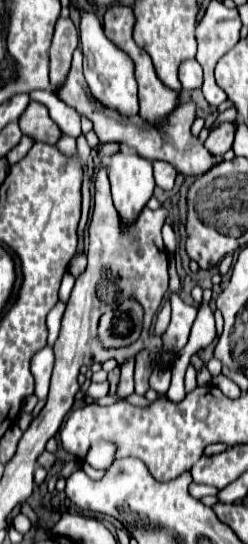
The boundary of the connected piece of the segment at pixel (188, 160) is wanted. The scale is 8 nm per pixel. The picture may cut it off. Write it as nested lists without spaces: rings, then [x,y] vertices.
[[[77,48],[75,54],[73,54],[71,72],[69,72],[63,88],[57,92],[57,96],[65,104],[73,106],[81,116],[87,116],[93,122],[93,132],[97,134],[97,138],[99,138],[101,144],[117,142],[121,146],[129,146],[129,148],[137,150],[139,156],[149,158],[149,160],[171,162],[171,166],[175,166],[177,174],[181,174],[181,176],[193,176],[193,178],[199,178],[201,174],[207,174],[207,170],[211,170],[211,166],[217,166],[221,162],[221,158],[209,154],[209,150],[199,142],[199,138],[191,134],[191,124],[195,120],[195,110],[197,110],[195,102],[185,102],[183,106],[179,106],[159,128],[149,126],[139,116],[131,116],[131,118],[121,116],[115,110],[107,110],[97,100],[93,100],[93,96],[89,94],[89,86],[87,86],[87,82],[83,78],[81,62],[83,62],[83,56],[81,56],[81,50]]]

